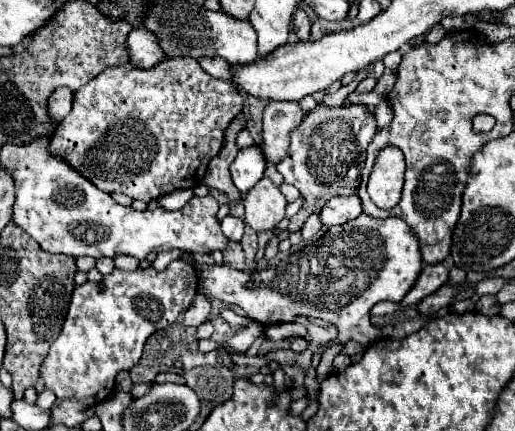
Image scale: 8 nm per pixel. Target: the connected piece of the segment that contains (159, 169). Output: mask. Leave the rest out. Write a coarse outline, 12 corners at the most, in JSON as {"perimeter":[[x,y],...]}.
{"perimeter":[[191,57],[105,69],[51,153],[149,203],[201,185],[241,109]]}

